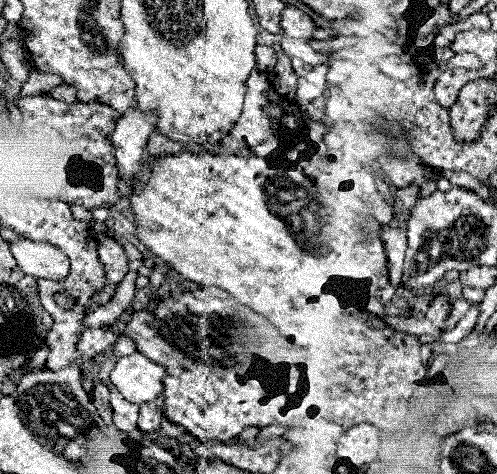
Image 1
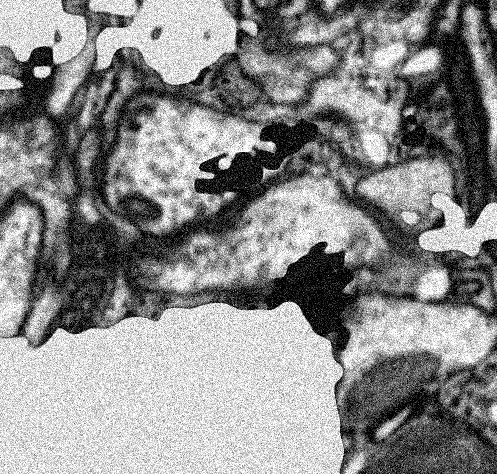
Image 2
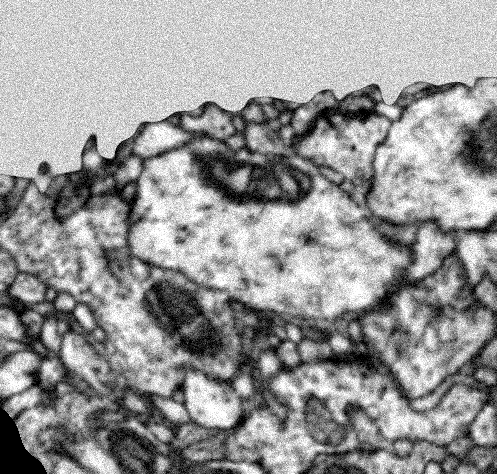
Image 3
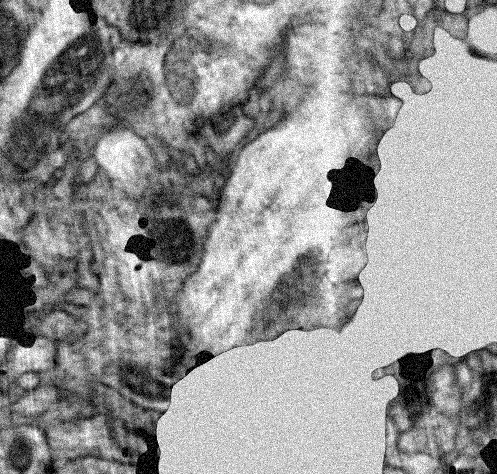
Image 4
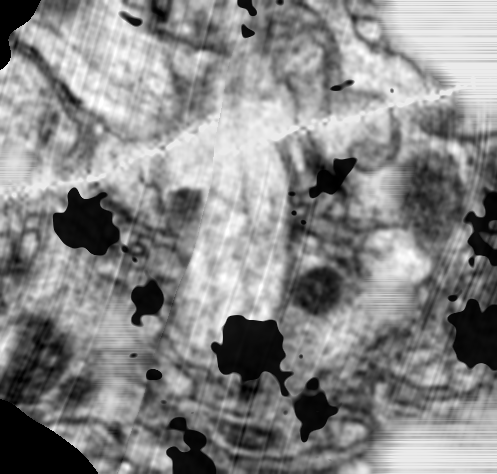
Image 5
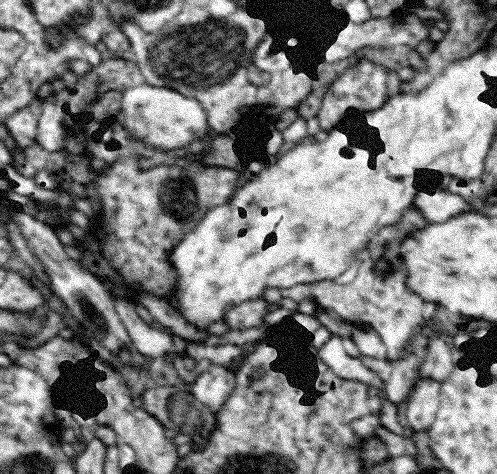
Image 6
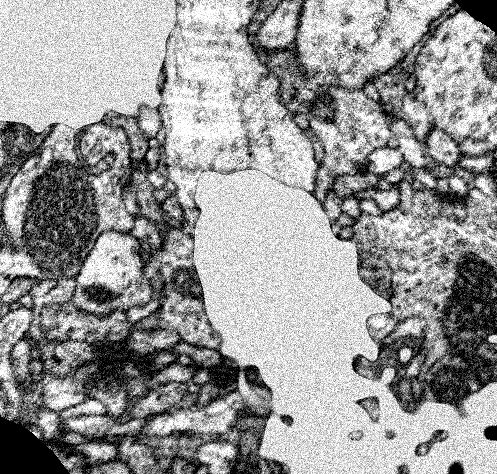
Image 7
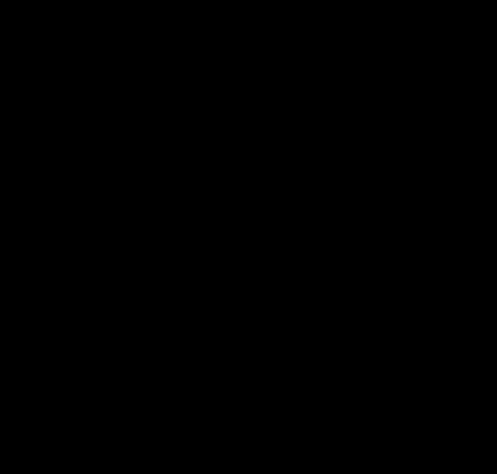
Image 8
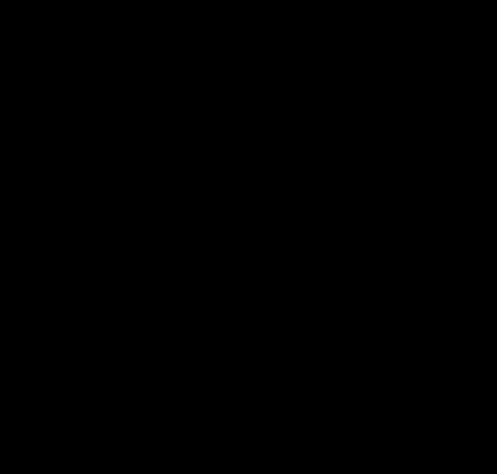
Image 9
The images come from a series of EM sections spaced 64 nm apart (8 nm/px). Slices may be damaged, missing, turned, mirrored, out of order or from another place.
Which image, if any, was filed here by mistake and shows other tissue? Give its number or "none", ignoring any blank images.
2

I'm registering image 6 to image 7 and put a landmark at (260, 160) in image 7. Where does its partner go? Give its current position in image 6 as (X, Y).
(319, 233)

